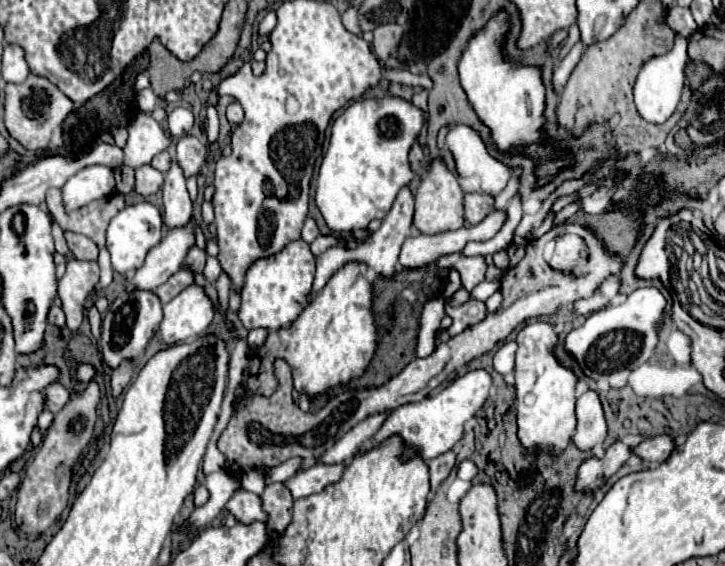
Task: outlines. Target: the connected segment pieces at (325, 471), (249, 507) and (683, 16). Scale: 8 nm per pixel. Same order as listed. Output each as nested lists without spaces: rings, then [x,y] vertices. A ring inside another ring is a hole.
[[[316,464],[312,468],[306,470],[298,470],[294,476],[290,476],[288,480],[284,480],[284,486],[290,490],[290,494],[294,498],[302,498],[302,496],[310,496],[314,492],[320,492],[320,488],[340,480],[340,472],[344,470],[346,464]]]
[[[238,488],[232,494],[226,508],[228,508],[228,512],[232,512],[236,516],[238,522],[244,522],[244,524],[250,524],[252,520],[266,522],[266,512],[262,510],[260,496],[252,494],[252,492],[244,490],[244,488]]]
[[[674,6],[669,10],[667,23],[676,34],[680,34],[684,38],[690,38],[692,32],[696,32],[696,28],[698,28],[690,9],[681,6]]]

